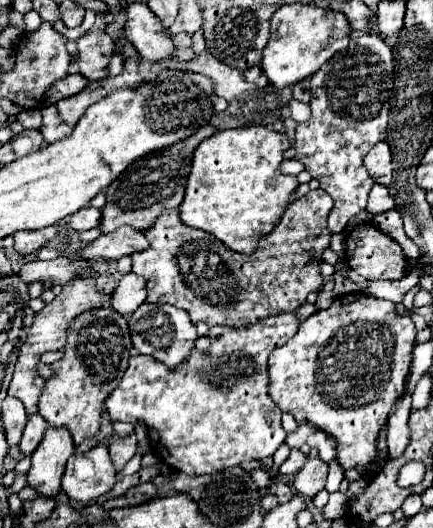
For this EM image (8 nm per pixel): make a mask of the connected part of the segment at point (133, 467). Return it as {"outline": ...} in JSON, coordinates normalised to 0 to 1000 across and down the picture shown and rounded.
{"outline":[[[319,854],[307,864],[307,867],[291,879],[286,888],[270,896],[270,911],[286,905],[286,902],[305,900],[319,894],[326,886],[328,864]]]}

